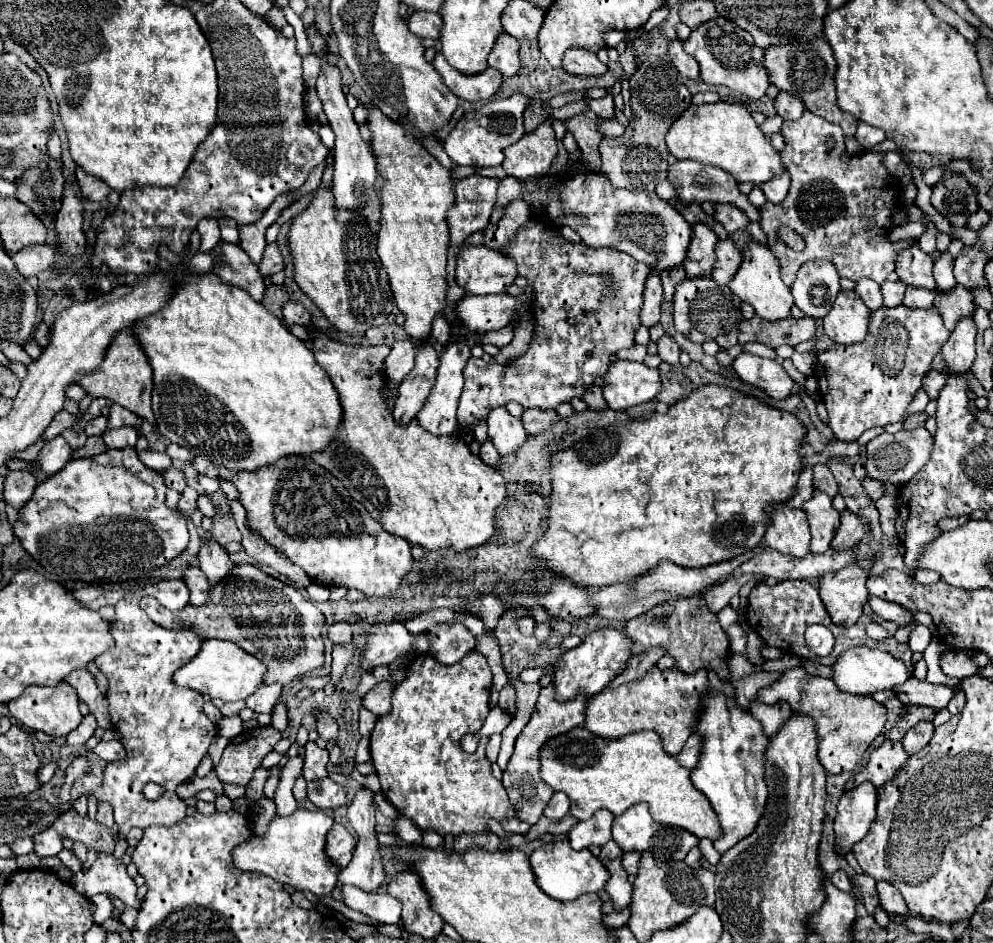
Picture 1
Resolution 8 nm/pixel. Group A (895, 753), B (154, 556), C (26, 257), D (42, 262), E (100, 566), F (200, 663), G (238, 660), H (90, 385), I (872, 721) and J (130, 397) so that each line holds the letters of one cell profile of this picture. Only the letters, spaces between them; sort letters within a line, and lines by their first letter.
A
B E
C D
F G
H J
I

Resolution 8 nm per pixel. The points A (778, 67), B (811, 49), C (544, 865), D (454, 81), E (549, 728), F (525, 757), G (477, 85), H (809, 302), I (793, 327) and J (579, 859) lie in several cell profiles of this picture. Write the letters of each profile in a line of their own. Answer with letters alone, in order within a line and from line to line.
A B
C J
D G
E F
H
I

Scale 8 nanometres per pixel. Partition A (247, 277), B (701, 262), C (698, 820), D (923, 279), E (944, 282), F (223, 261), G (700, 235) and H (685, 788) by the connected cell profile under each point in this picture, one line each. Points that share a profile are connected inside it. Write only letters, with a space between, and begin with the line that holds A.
A F
B G
C H
D
E

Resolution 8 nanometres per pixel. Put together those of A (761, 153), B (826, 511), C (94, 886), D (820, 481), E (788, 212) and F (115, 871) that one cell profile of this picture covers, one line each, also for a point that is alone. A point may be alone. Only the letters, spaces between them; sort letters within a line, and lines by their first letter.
A
B
C F
D
E

